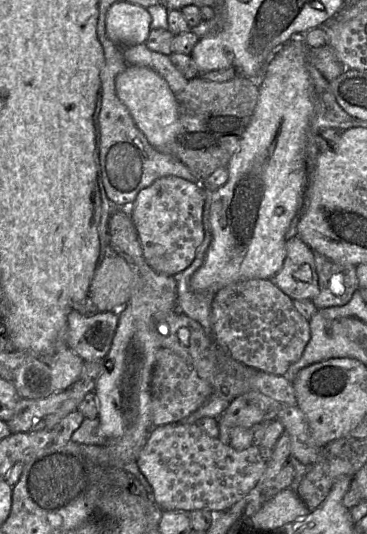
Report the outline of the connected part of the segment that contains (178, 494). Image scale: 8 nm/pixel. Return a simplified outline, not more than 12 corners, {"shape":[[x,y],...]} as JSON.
{"shape":[[195,424],[152,428],[137,464],[163,511],[221,513],[267,454]]}

